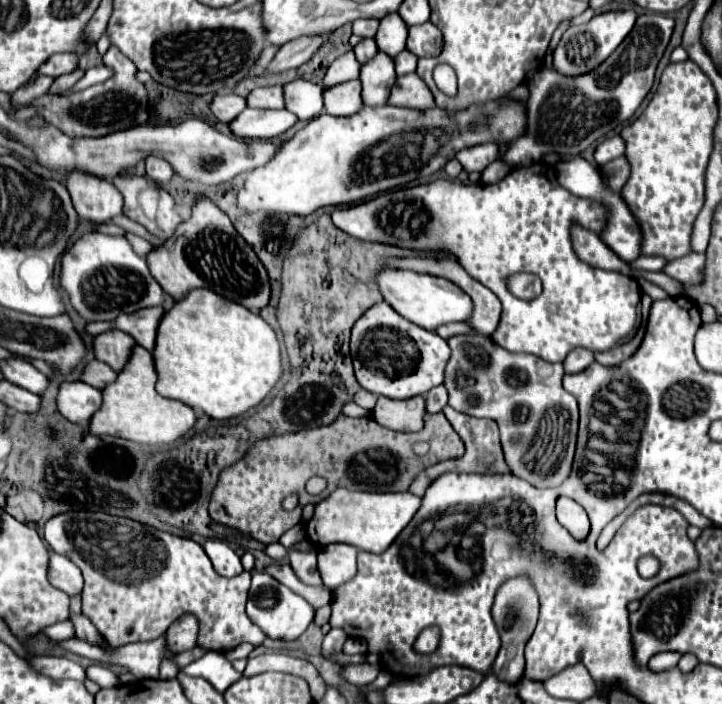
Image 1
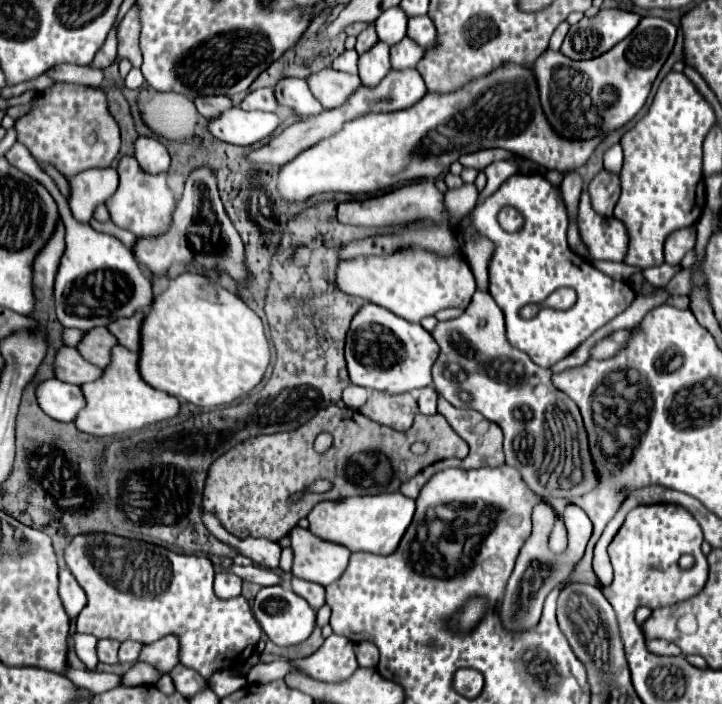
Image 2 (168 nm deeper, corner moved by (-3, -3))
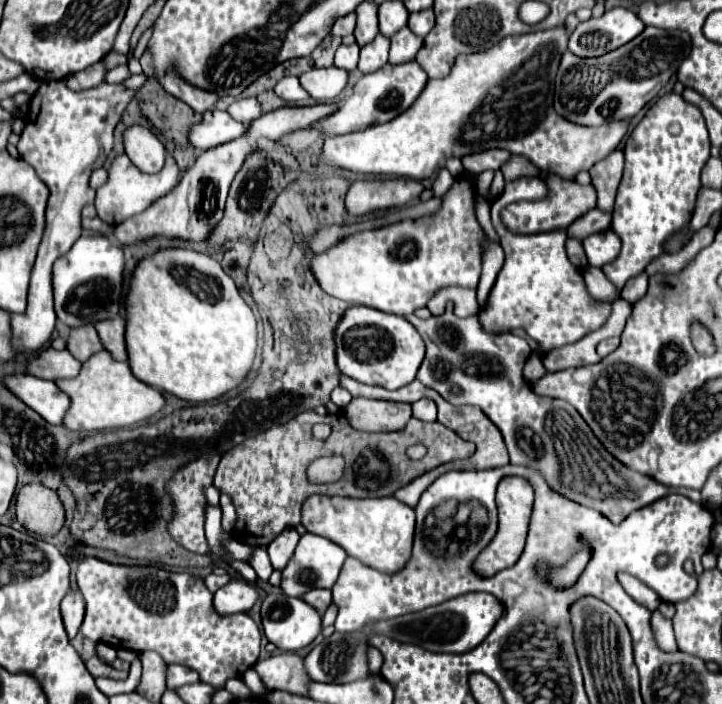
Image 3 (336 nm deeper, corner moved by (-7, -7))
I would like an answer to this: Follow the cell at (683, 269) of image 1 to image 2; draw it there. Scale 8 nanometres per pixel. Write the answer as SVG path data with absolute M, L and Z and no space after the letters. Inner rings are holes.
M664 263L664 265L660 265L660 267L644 269L644 277L646 277L646 281L648 281L652 287L664 287L664 285L668 285L668 281L678 273L676 269L680 269L680 267L678 267L678 265L672 267L672 265Z

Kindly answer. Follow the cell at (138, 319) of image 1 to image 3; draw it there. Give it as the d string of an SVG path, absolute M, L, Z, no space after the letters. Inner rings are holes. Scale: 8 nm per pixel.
M114 317L112 321L100 321L100 325L96 325L98 333L100 333L100 341L104 341L106 351L112 353L112 357L116 357L118 361L128 361L128 351L126 351L126 319L124 317Z

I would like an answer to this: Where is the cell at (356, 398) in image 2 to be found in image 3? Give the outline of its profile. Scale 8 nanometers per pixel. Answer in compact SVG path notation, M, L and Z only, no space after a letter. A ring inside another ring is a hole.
M338 387L338 389L334 389L334 391L332 391L332 403L334 403L334 405L338 405L340 409L344 409L350 401L352 401L352 395L350 395L346 389Z

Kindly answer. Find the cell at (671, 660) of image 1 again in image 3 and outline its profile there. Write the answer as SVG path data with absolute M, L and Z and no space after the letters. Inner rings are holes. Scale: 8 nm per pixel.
M658 611L652 613L652 631L654 631L654 639L658 643L658 647L666 653L676 653L678 645L674 639L674 631L672 631L672 621L664 619Z

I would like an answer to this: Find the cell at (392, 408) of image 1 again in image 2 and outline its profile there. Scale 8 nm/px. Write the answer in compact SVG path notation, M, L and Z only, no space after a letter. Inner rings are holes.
M372 391L368 401L358 411L380 425L406 431L412 425L414 415L418 413L418 403L410 393L388 395L388 393Z

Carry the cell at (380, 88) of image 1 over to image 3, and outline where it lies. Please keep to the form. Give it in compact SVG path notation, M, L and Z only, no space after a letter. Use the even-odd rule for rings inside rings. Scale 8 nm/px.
M382 35L376 37L376 41L364 45L360 49L360 63L358 63L358 69L368 75L368 73L374 73L378 69L382 69L386 63L388 63L388 49L390 49L390 41L384 39Z

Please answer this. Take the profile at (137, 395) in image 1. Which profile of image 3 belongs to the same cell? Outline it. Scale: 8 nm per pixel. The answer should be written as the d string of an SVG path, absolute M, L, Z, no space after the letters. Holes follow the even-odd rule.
M108 351L96 353L96 357L90 357L84 363L78 377L68 381L56 381L56 383L60 385L60 389L66 389L66 393L72 399L72 405L64 417L64 427L72 431L98 433L106 429L132 427L140 421L154 417L166 405L166 399L158 389L138 381L132 375L130 365L116 361Z

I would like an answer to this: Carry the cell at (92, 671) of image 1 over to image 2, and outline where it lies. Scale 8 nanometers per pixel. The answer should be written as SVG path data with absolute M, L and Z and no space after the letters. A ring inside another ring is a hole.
M80 633L74 635L76 653L78 653L78 657L86 663L86 667L88 667L90 671L94 671L94 669L96 669L96 663L98 663L96 645L98 645L98 639L92 637L92 635L80 635Z

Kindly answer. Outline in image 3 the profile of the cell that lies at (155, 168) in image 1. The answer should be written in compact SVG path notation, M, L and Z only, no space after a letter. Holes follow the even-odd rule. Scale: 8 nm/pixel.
M128 127L124 131L124 147L130 161L144 173L158 173L168 157L166 147L146 127Z

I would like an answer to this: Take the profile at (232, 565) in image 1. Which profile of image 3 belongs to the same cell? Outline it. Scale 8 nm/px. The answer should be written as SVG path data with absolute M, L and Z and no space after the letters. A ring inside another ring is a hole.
M236 579L214 593L214 609L218 609L218 613L224 615L246 613L254 605L256 597L258 593L252 585L248 585L244 579Z

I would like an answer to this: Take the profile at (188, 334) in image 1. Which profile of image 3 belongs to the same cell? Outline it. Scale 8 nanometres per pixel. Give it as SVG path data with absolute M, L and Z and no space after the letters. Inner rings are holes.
M166 249L140 261L126 299L126 313L128 363L134 367L134 375L154 389L190 403L208 403L240 387L252 371L258 347L256 317L240 297L234 281L220 269L220 263L208 255L188 249Z

